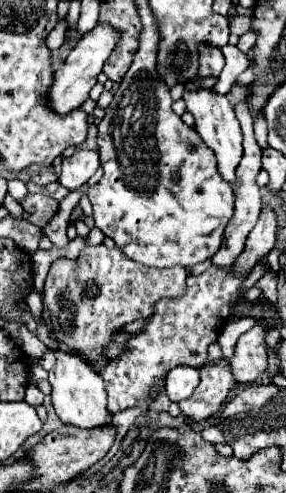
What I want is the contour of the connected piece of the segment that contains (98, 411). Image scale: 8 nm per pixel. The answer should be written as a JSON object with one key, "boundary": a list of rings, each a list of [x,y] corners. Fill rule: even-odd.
{"boundary":[[[49,349],[41,359],[29,357],[29,365],[41,365],[49,373],[49,383],[51,383],[51,399],[57,417],[67,423],[75,425],[81,429],[93,429],[93,427],[105,427],[111,423],[111,413],[107,411],[107,393],[105,393],[105,383],[101,375],[89,367],[89,363],[81,363],[77,355],[73,353],[63,353],[61,349]]]}

